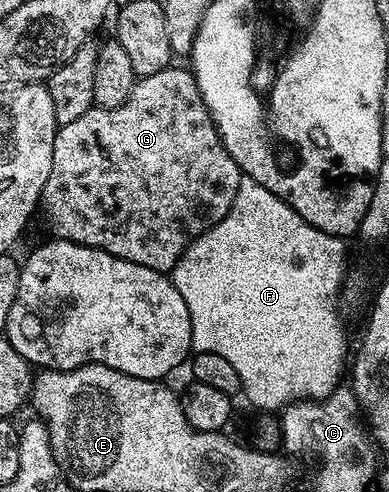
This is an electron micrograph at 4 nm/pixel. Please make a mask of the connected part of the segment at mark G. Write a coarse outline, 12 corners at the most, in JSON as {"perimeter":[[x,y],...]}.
{"perimeter":[[191,69],[57,129],[57,239],[168,272],[242,175]]}

